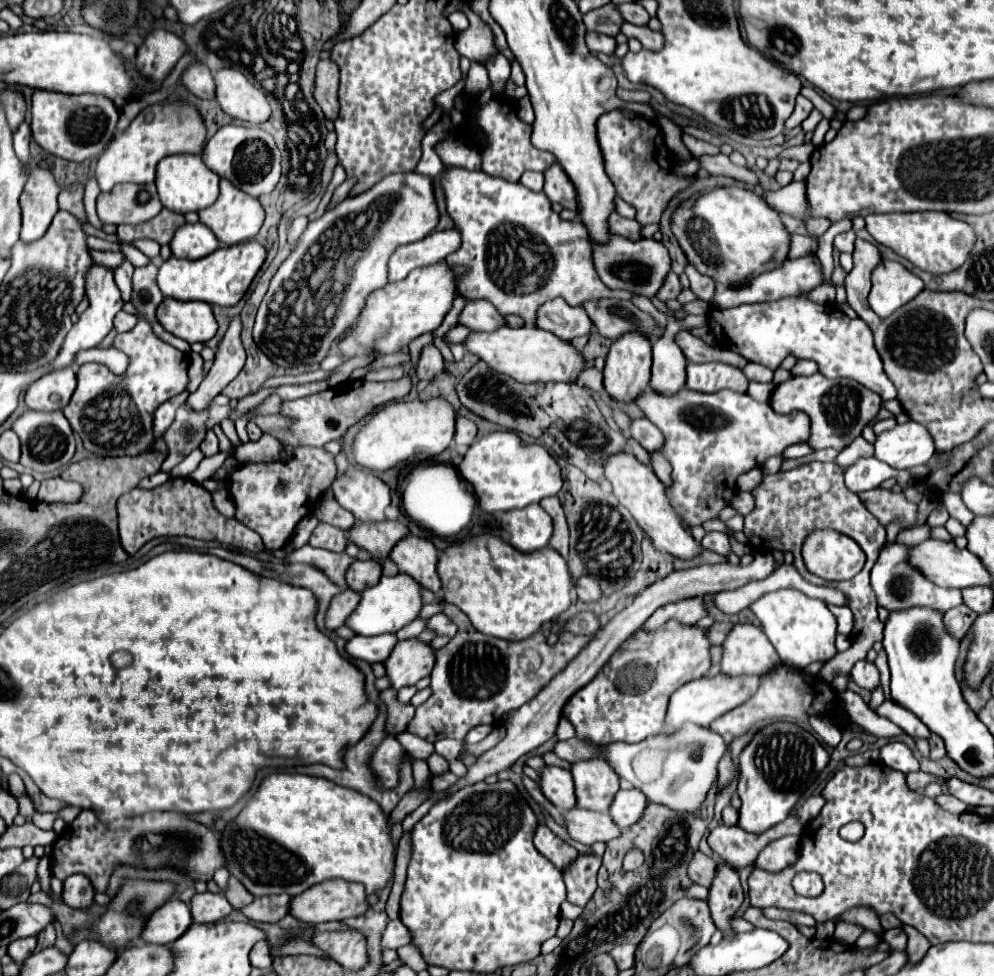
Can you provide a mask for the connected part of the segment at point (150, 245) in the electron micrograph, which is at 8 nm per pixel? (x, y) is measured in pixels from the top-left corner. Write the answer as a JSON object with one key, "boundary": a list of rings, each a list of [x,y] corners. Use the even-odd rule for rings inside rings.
{"boundary":[[[134,240],[132,242],[140,252],[144,252],[148,258],[158,258],[160,254],[160,244],[154,240]]]}

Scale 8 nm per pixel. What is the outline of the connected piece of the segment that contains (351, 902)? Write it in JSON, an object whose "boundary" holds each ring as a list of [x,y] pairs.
{"boundary":[[[328,880],[304,890],[290,902],[290,914],[302,922],[318,924],[362,916],[370,908],[364,886],[346,880]]]}

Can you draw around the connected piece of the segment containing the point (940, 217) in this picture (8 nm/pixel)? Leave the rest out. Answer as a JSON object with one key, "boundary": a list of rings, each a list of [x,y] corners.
{"boundary":[[[904,212],[904,214],[870,214],[864,218],[866,230],[870,236],[888,248],[892,248],[898,256],[910,260],[914,266],[932,272],[946,274],[960,266],[972,246],[974,246],[974,230],[962,222],[952,218],[946,212]]]}

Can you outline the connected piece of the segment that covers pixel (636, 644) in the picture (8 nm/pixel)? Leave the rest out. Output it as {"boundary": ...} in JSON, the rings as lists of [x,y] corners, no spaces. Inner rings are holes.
{"boundary":[[[668,622],[662,630],[652,634],[638,632],[628,638],[616,654],[608,660],[604,670],[596,674],[588,686],[580,688],[564,706],[562,714],[568,716],[576,728],[576,736],[590,742],[640,742],[656,736],[664,728],[664,714],[668,708],[668,698],[678,686],[702,678],[710,668],[710,642],[702,628],[680,626],[678,622]],[[622,684],[648,684],[648,688],[622,688]]]}

